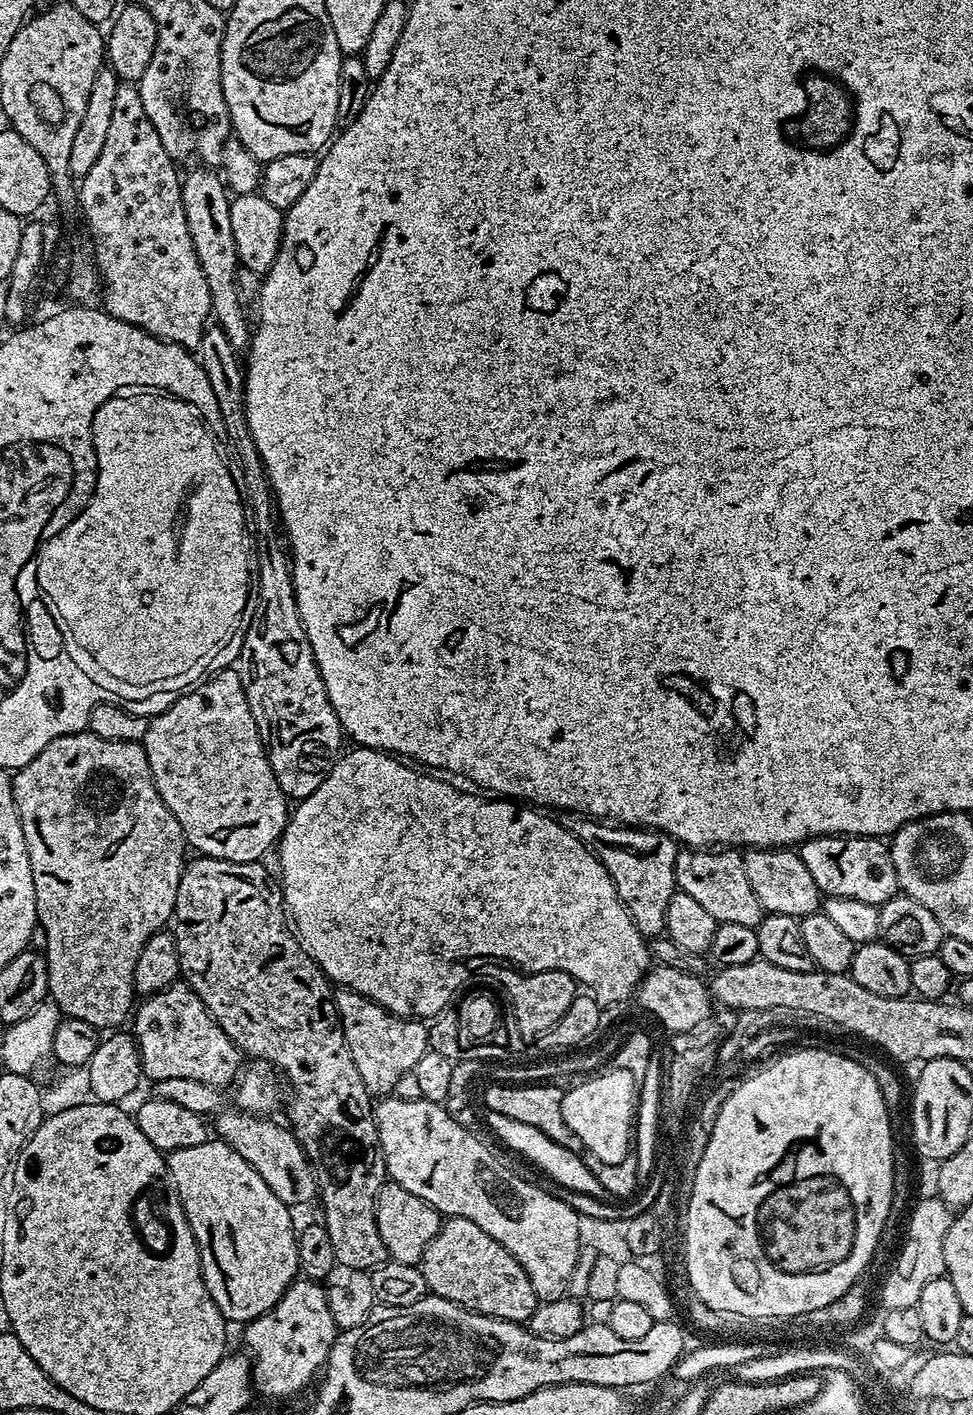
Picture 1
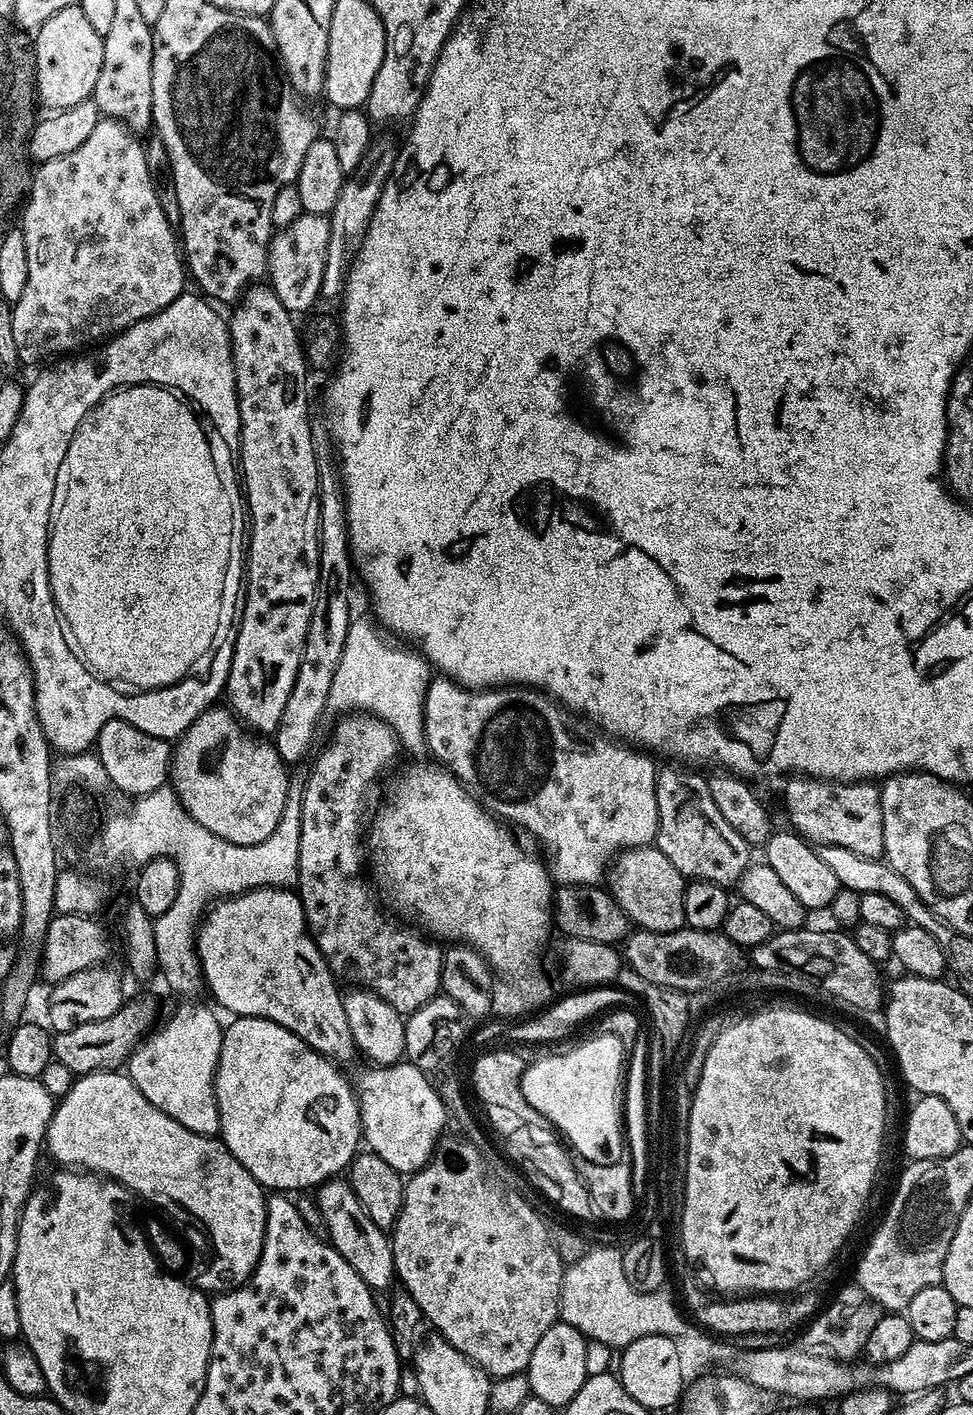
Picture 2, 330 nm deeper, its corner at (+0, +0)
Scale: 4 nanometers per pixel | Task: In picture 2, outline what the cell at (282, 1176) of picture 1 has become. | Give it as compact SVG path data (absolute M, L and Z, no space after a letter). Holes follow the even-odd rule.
M333 1178L319 1185L314 1197L326 1225L327 1239L338 1250L338 1254L342 1254L342 1258L346 1258L346 1262L354 1266L354 1270L369 1288L388 1288L392 1280L394 1284L396 1267L392 1257L392 1241L386 1235L385 1229L374 1226L374 1222L366 1218L366 1210L362 1210L362 1202L358 1202L352 1185L343 1179Z

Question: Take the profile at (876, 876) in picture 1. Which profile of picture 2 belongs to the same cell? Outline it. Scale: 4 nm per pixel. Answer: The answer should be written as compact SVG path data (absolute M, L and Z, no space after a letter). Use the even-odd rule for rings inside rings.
M792 774L784 784L784 802L795 829L817 845L834 844L854 854L880 858L884 854L884 831L880 788L868 780L821 780L817 776Z

